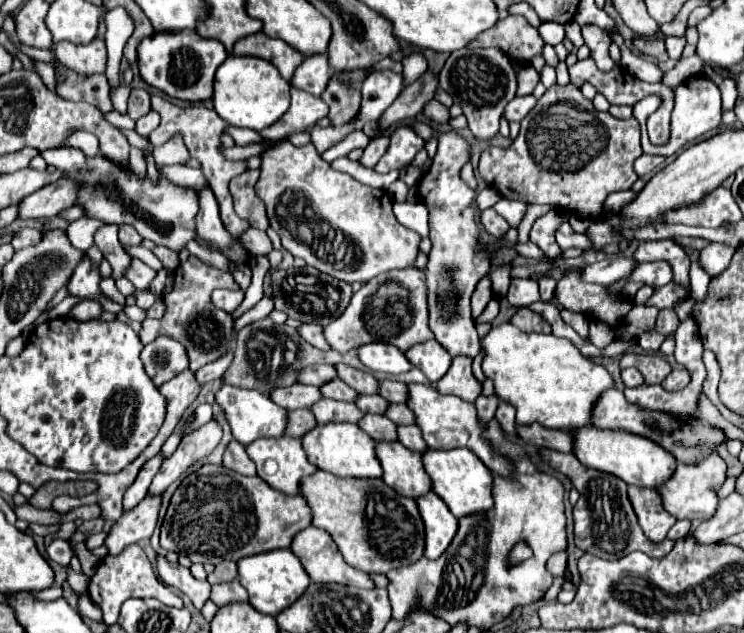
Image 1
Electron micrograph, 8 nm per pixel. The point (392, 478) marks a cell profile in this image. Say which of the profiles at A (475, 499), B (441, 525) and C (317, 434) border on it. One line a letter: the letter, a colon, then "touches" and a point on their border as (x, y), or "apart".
A: touches (427, 472)
B: touches (424, 494)
C: touches (379, 460)

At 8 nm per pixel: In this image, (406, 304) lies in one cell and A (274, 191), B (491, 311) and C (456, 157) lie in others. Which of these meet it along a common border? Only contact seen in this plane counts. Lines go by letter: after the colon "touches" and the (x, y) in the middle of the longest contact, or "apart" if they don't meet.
A: touches (387, 271)
B: apart
C: touches (428, 304)

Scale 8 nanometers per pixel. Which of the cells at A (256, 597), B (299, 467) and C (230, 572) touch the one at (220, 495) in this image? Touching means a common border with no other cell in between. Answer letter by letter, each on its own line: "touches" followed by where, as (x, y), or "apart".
A: touches (263, 552)
B: touches (275, 488)
C: touches (226, 560)

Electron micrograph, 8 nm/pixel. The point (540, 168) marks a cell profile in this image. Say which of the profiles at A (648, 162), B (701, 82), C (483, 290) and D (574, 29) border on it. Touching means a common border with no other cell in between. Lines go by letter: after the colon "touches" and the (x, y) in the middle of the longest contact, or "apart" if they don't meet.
A: touches (634, 168)
B: touches (640, 133)
C: apart
D: apart

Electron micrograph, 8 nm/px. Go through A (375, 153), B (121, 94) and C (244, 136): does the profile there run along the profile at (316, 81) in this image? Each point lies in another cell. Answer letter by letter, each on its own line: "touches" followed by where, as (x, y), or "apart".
A: apart
B: apart
C: apart

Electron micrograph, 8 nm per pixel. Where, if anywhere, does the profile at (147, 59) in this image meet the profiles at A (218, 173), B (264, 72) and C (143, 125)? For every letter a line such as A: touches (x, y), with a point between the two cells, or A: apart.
A: touches (170, 98)
B: touches (214, 75)
C: apart

